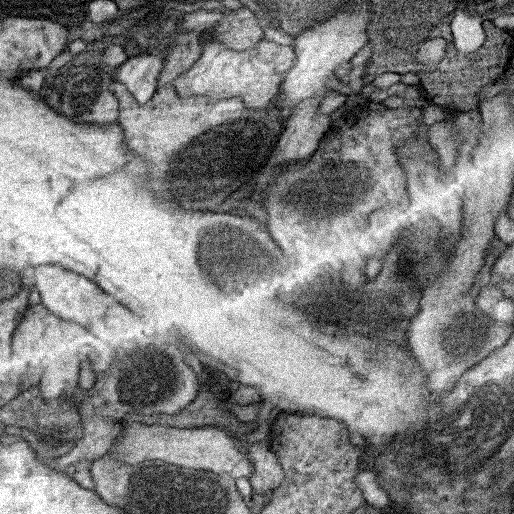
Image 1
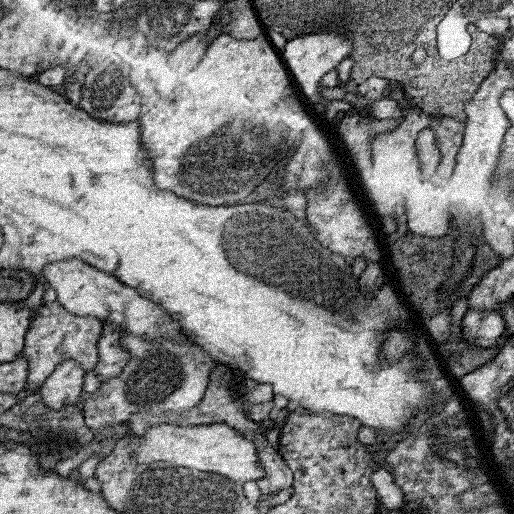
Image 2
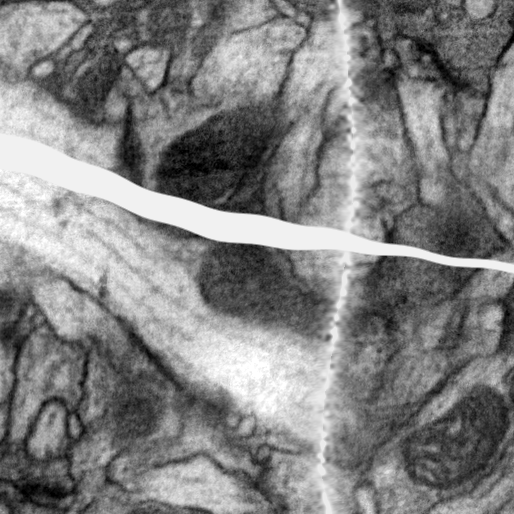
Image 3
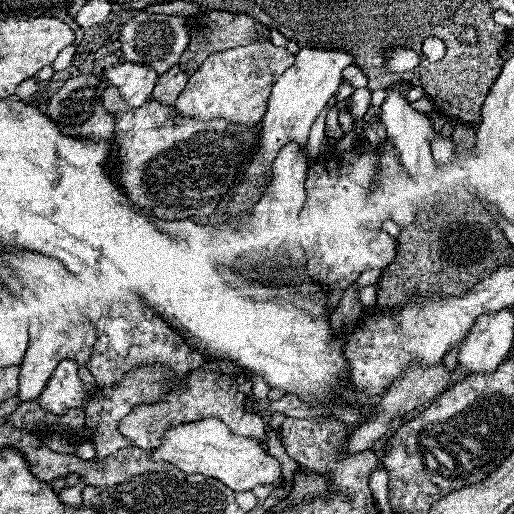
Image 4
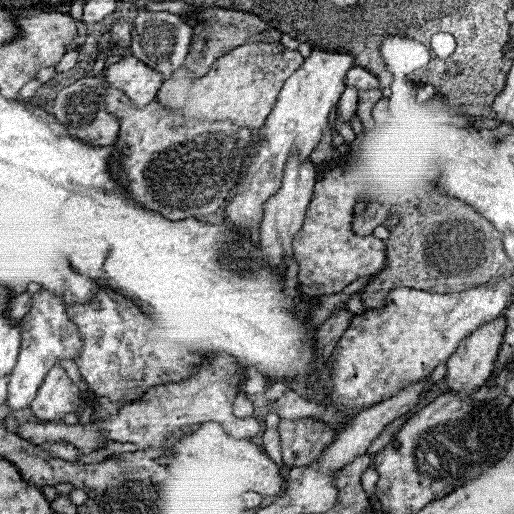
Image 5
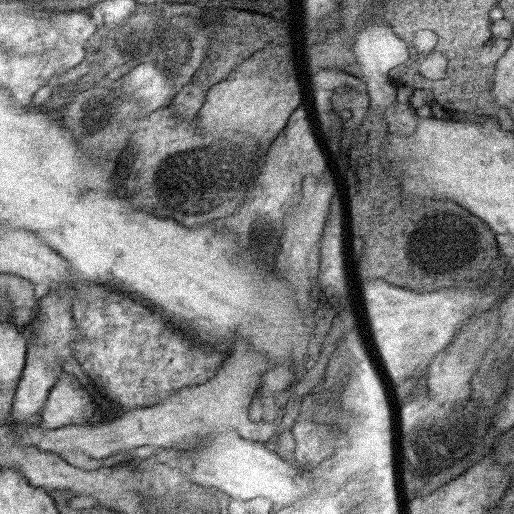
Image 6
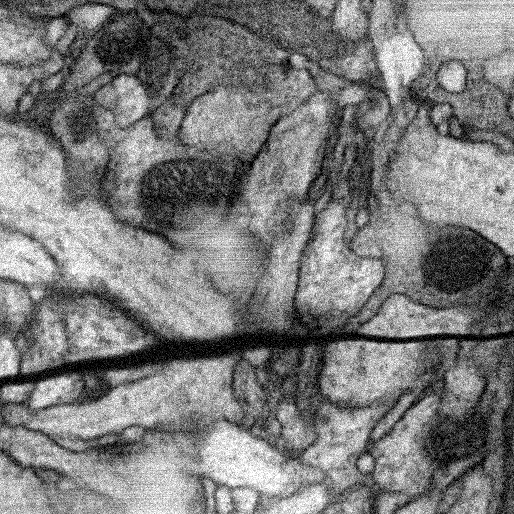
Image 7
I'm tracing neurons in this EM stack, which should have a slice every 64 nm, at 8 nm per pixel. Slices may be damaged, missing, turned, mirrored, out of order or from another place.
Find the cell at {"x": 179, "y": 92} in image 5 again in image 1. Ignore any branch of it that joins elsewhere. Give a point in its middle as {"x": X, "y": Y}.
{"x": 186, "y": 50}

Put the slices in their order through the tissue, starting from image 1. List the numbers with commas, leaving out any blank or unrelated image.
1, 2, 3, 4, 5, 6, 7

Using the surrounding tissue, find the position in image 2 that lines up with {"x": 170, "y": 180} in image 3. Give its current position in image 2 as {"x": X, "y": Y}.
{"x": 181, "y": 181}

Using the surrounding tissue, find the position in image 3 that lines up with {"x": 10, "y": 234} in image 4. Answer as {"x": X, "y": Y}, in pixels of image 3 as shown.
{"x": 17, "y": 251}

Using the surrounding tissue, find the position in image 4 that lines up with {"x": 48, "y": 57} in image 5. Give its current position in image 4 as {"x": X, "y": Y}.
{"x": 40, "y": 60}

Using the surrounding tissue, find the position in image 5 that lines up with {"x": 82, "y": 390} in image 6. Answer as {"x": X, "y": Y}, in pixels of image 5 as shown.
{"x": 72, "y": 385}

